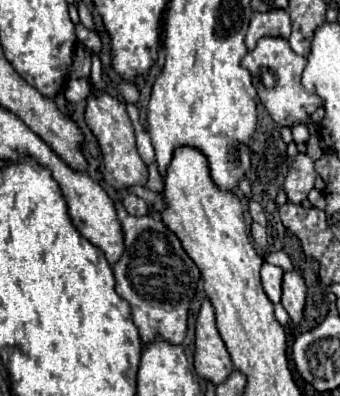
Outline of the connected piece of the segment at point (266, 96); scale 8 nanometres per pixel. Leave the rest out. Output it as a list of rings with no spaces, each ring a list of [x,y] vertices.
[[[262,38],[256,44],[256,48],[244,56],[242,66],[250,70],[254,86],[258,88],[258,98],[264,104],[266,112],[272,116],[274,122],[278,122],[282,126],[308,124],[310,116],[322,104],[320,96],[304,92],[300,78],[302,78],[302,70],[306,66],[306,58],[292,52],[288,40],[284,40],[284,38]]]

